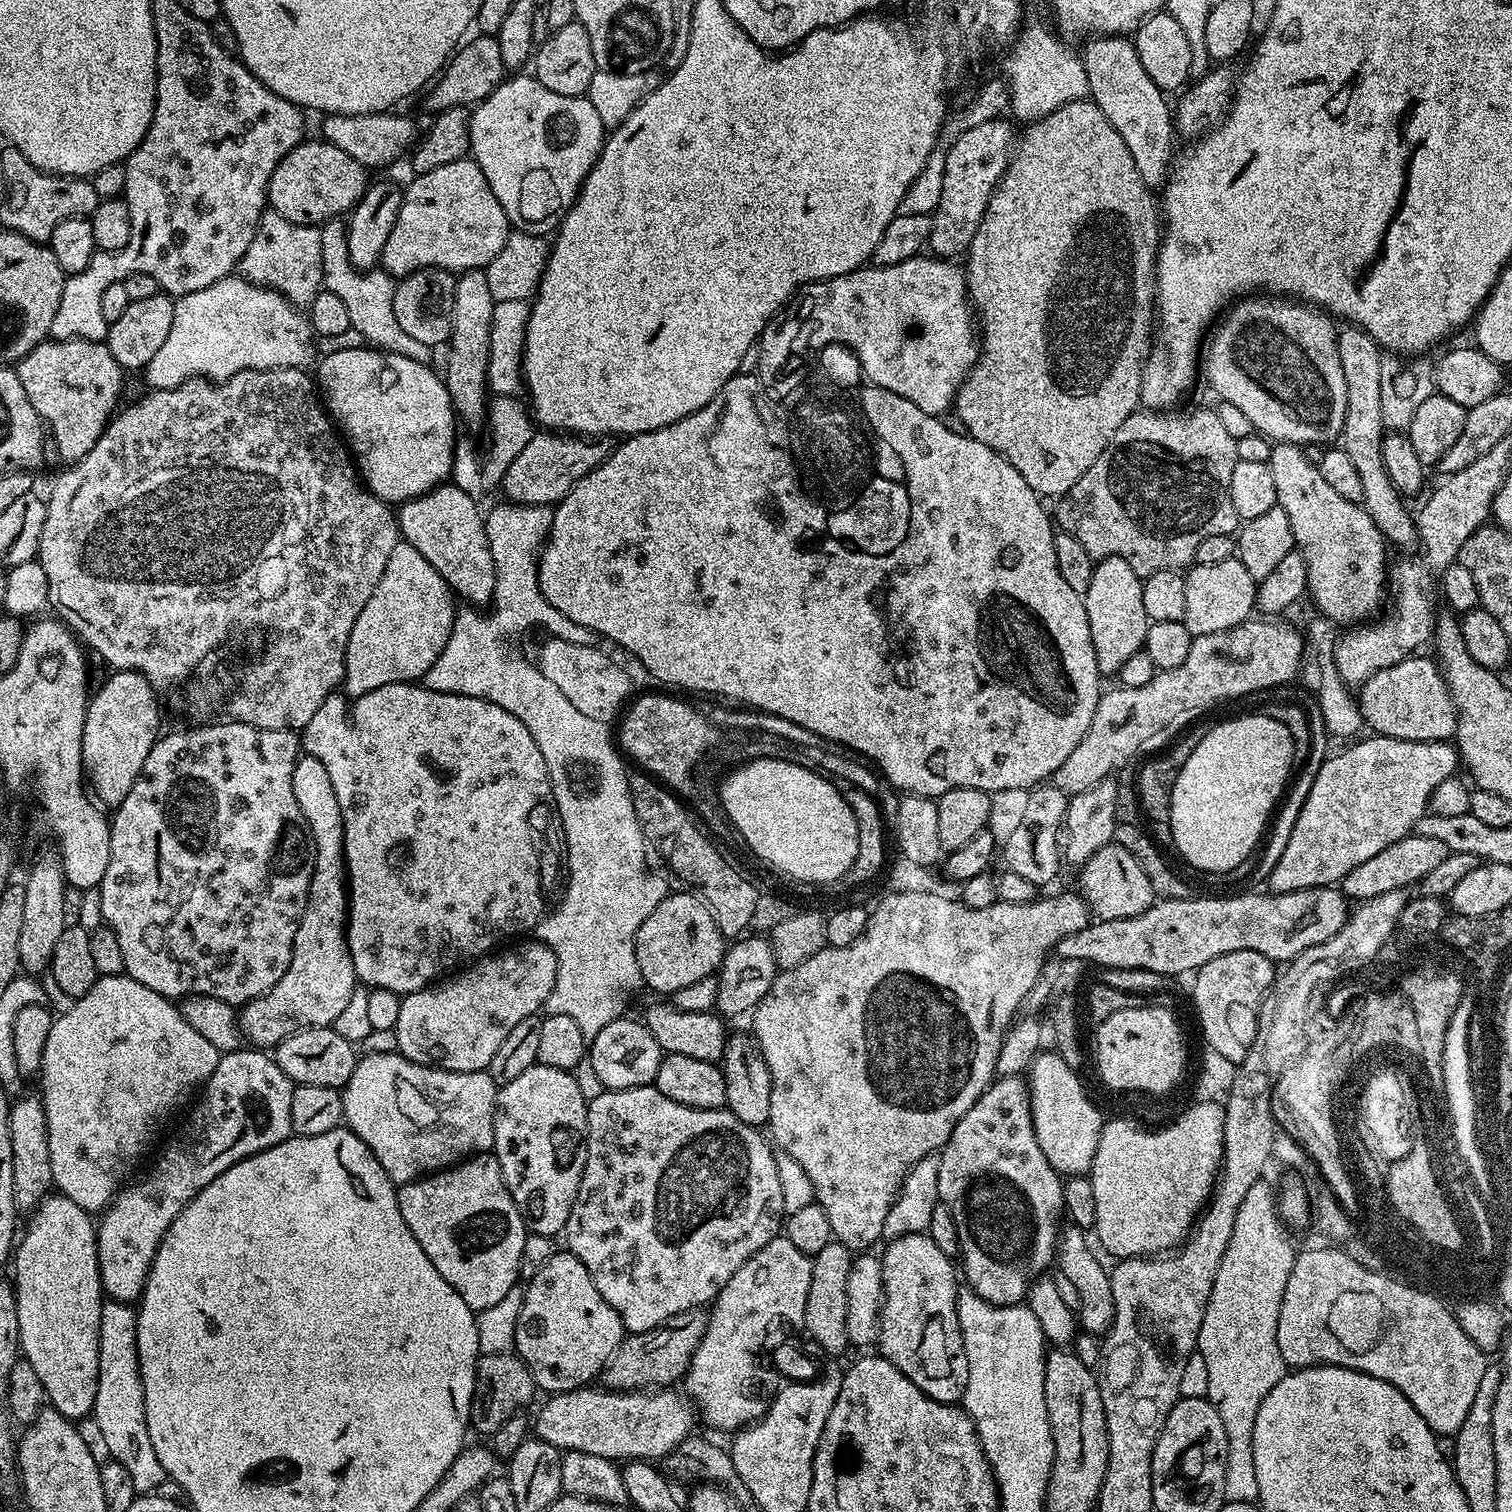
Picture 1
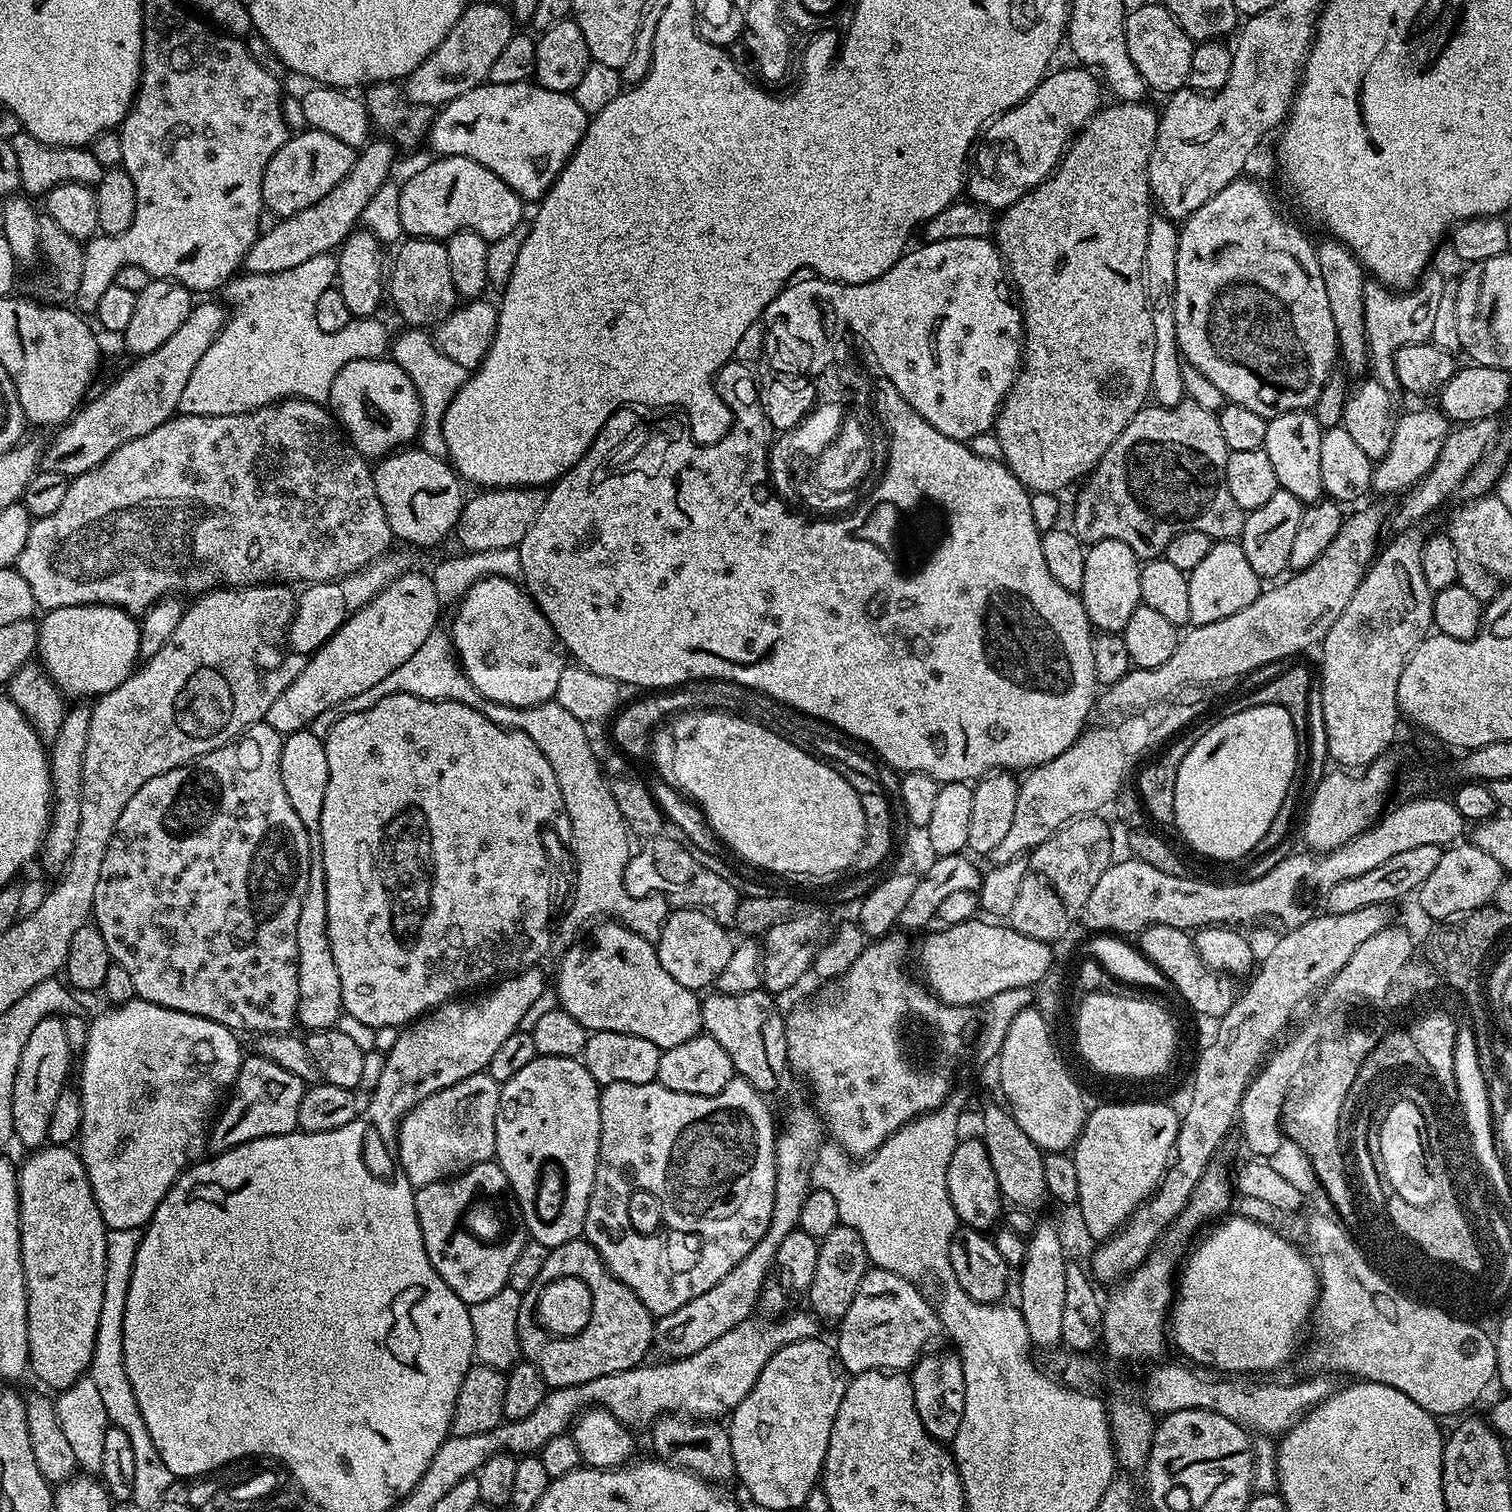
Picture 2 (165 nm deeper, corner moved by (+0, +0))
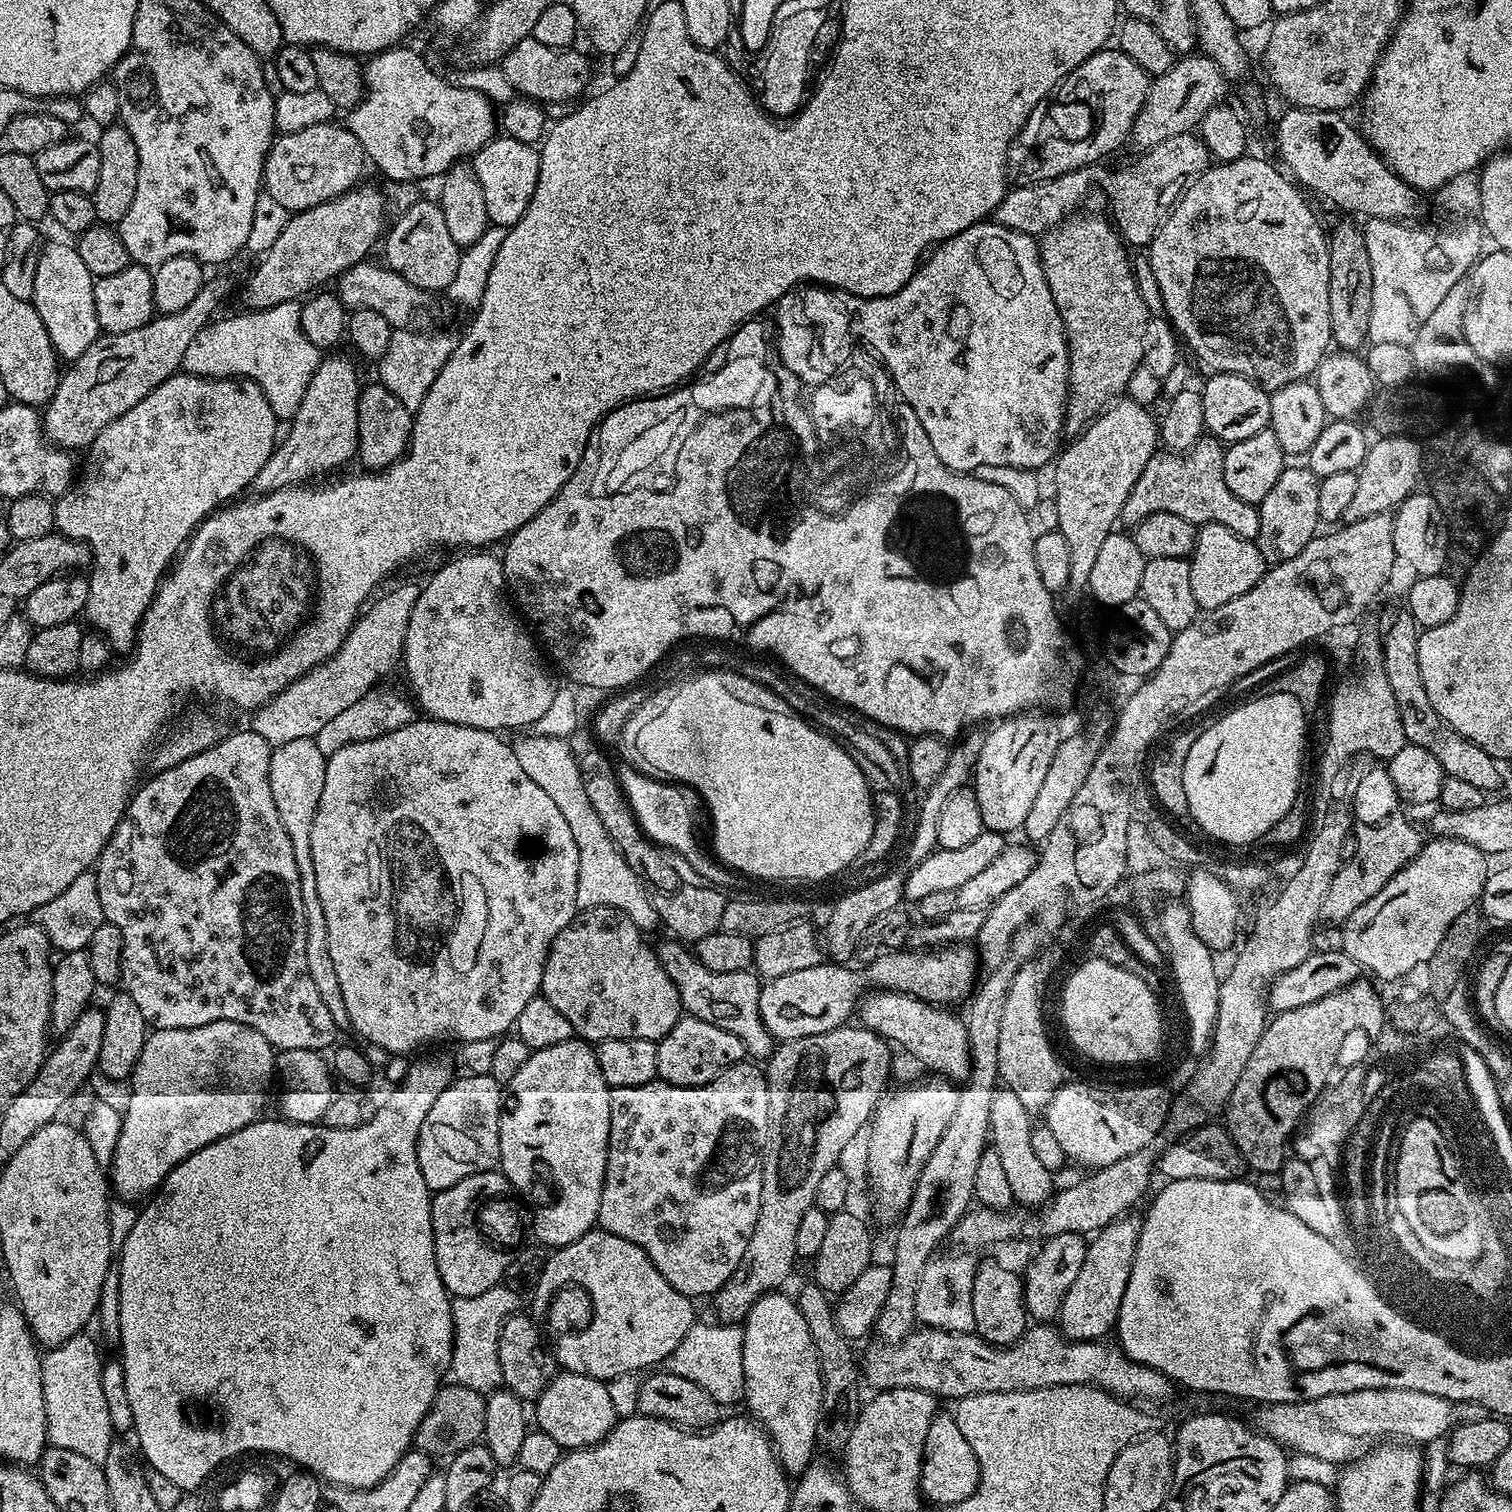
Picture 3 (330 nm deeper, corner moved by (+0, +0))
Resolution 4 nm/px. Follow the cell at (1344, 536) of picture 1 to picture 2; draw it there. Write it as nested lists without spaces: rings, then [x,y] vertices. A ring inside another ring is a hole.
[[[1311,411],[1287,412],[1268,421],[1263,450],[1274,466],[1274,478],[1278,478],[1280,487],[1294,494],[1294,498],[1298,498],[1305,505],[1314,504],[1324,496],[1318,454],[1320,447],[1322,429]]]

